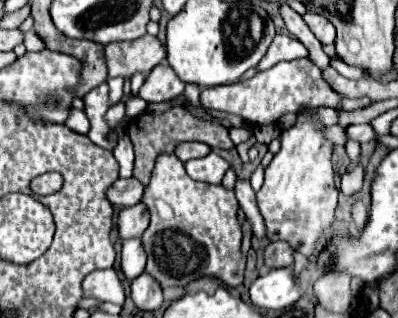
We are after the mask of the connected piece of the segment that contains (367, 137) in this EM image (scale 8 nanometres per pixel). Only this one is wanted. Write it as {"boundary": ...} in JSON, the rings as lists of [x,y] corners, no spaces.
{"boundary":[[[370,123],[368,125],[350,125],[346,129],[346,133],[348,133],[348,139],[354,139],[358,143],[368,143],[368,141],[376,139],[376,131],[372,129]]]}

